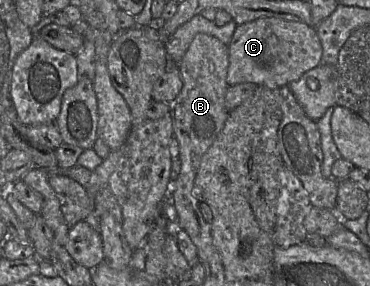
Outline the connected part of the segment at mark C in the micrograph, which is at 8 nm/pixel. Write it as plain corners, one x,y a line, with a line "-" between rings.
263,17
238,24
227,46
229,86
255,83
270,89
288,86
291,82
322,63
322,45
315,27
302,22

